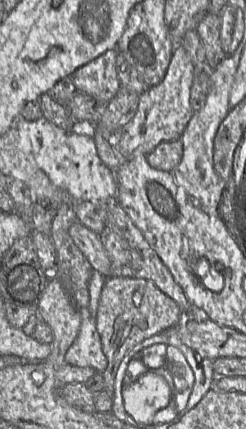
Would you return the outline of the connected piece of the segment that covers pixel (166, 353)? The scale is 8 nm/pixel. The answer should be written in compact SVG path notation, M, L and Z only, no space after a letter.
M157 344L144 348L141 359L148 369L167 368L173 379L173 400L177 411L183 410L192 392L194 373L182 352L174 346L166 348L164 344Z

